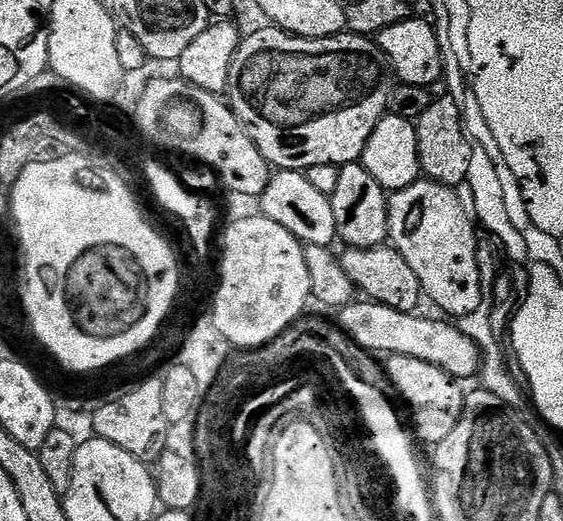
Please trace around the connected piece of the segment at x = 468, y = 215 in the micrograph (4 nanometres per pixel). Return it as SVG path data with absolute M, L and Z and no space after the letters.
M429 179L413 181L408 187L395 189L388 197L388 227L390 228L389 244L400 255L404 255L404 263L412 267L416 279L420 279L423 294L438 309L443 309L450 319L461 319L472 315L482 302L482 283L484 269L478 265L478 237L475 218L471 210L462 206L455 190L448 185L441 185Z

